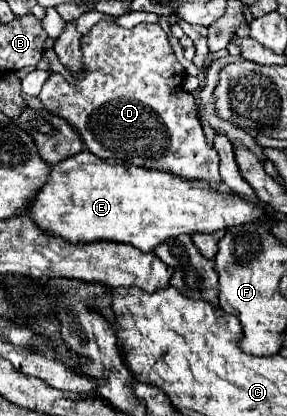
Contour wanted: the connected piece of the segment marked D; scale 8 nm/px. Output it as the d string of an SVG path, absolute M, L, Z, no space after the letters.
M101 20L81 36L81 52L83 52L83 72L73 74L73 82L63 78L63 74L53 72L43 90L39 92L39 100L43 108L59 114L69 124L77 128L89 152L99 158L115 158L129 164L137 164L143 168L153 168L161 172L175 172L185 180L205 180L209 188L223 190L223 180L219 176L219 154L207 142L203 126L197 116L195 98L181 90L185 82L185 68L175 58L175 52L169 44L169 36L159 24L137 24L135 28L121 28L115 22Z

